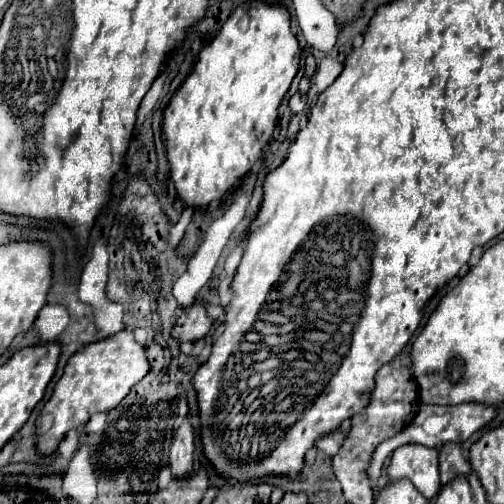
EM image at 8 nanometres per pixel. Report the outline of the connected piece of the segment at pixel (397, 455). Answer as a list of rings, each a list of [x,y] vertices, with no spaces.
[[[422,445],[398,447],[388,465],[388,477],[390,481],[408,477],[426,499],[432,499],[440,491],[438,449]]]

